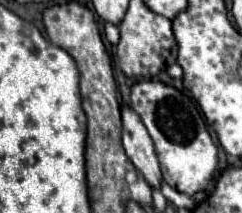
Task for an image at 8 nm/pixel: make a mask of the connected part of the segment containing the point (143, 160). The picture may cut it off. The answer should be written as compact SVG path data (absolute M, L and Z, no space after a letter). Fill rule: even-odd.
M130 107L122 109L122 129L124 129L122 141L124 141L128 159L142 173L142 177L146 179L146 183L152 189L160 189L162 187L162 171L160 171L158 157L154 153L152 139L148 135L146 127L142 125L140 117Z

